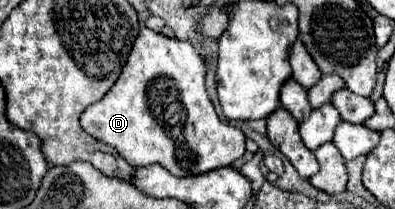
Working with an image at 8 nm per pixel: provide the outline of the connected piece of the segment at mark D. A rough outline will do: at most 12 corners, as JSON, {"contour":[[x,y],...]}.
{"contour":[[142,28],[84,132],[174,176],[244,156],[192,44]]}

